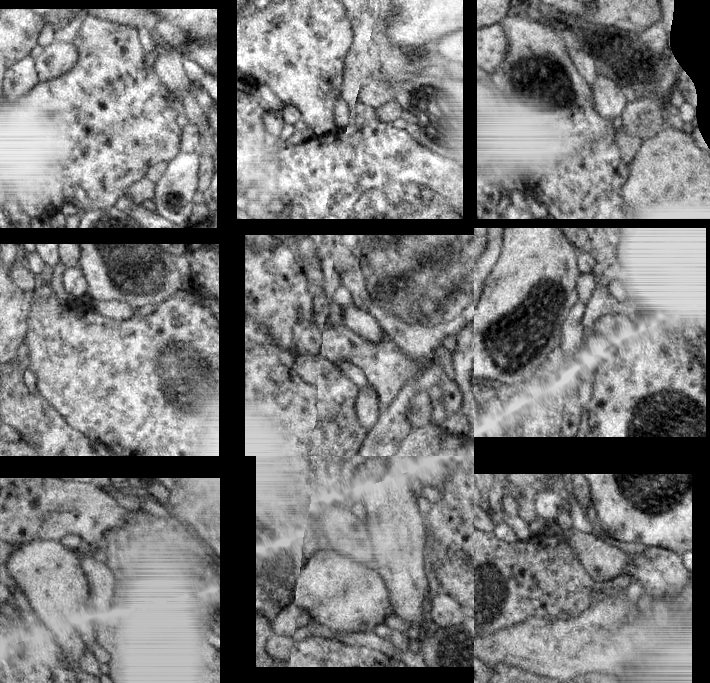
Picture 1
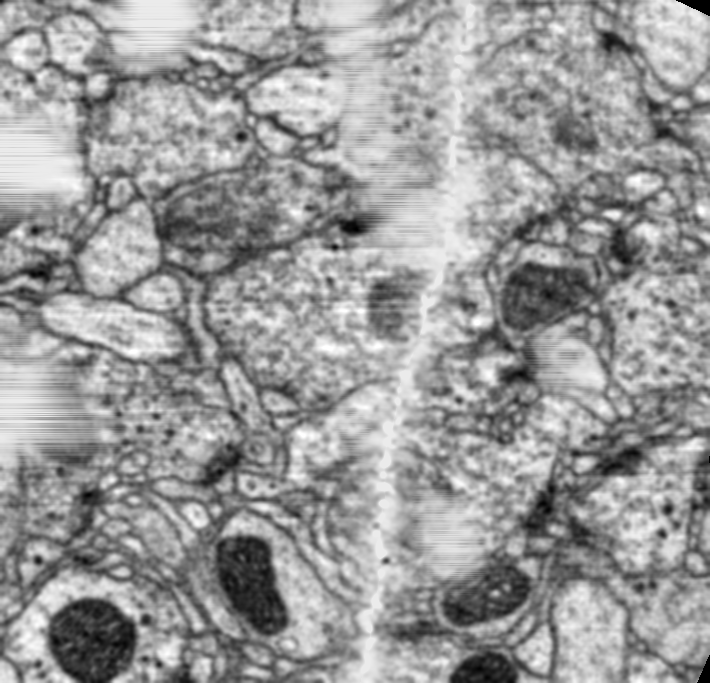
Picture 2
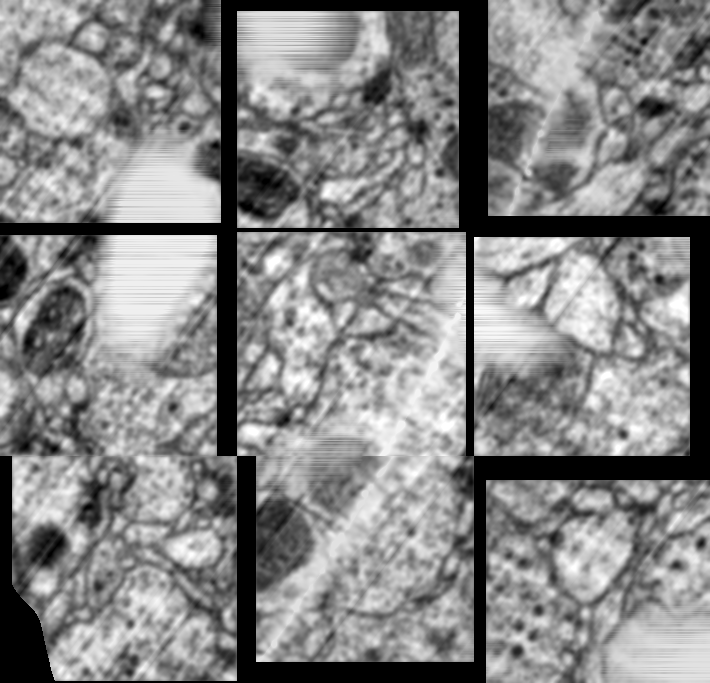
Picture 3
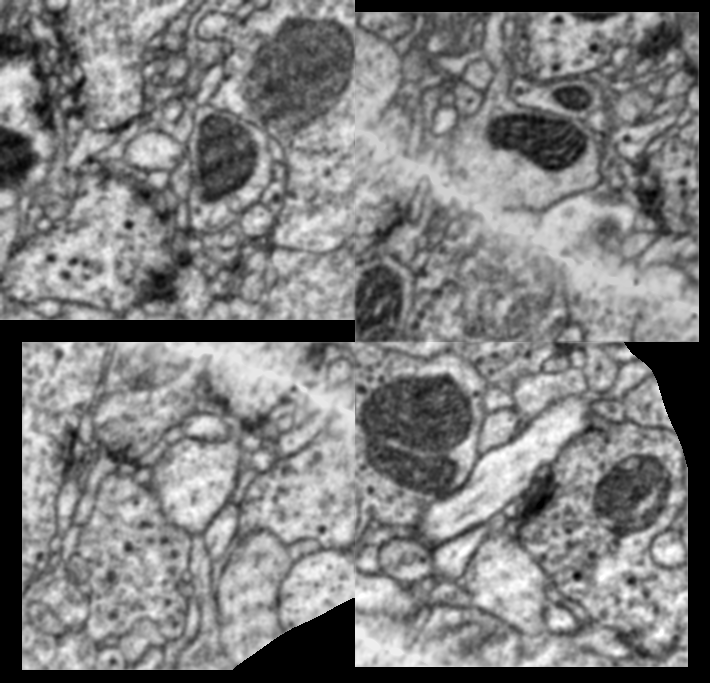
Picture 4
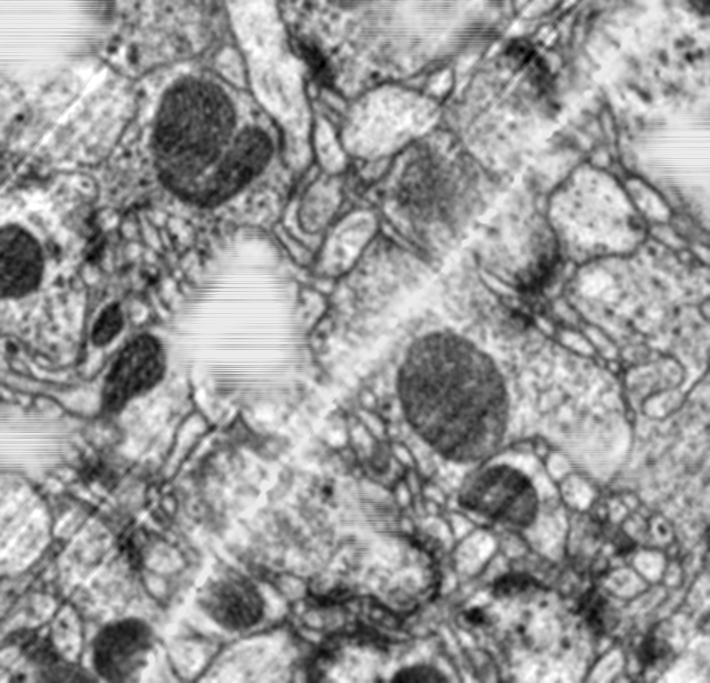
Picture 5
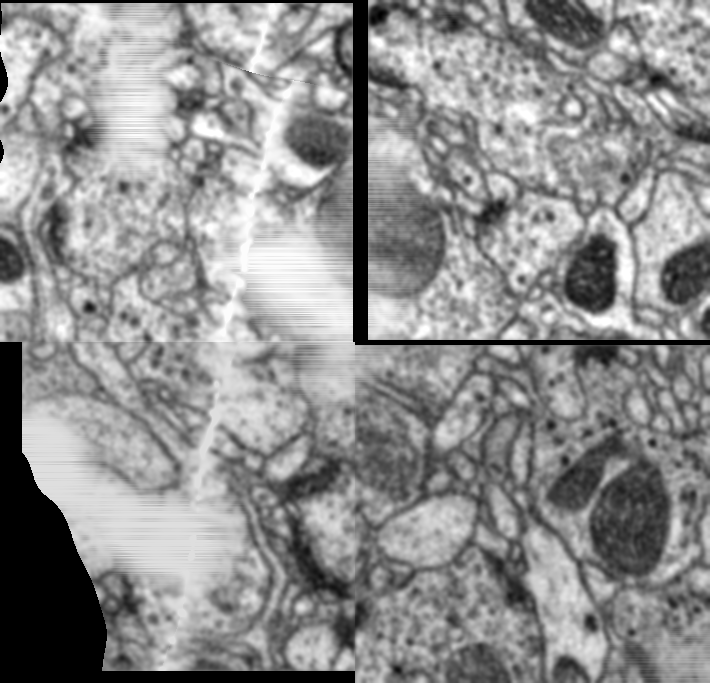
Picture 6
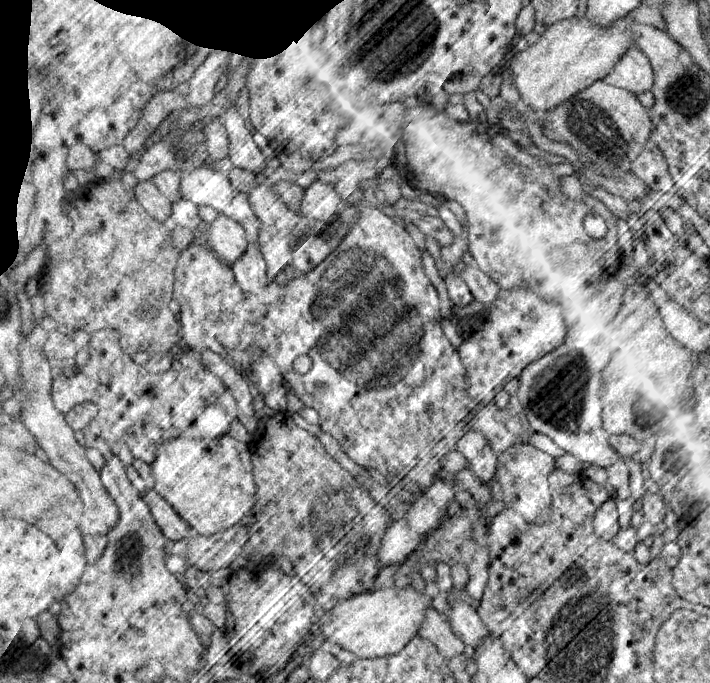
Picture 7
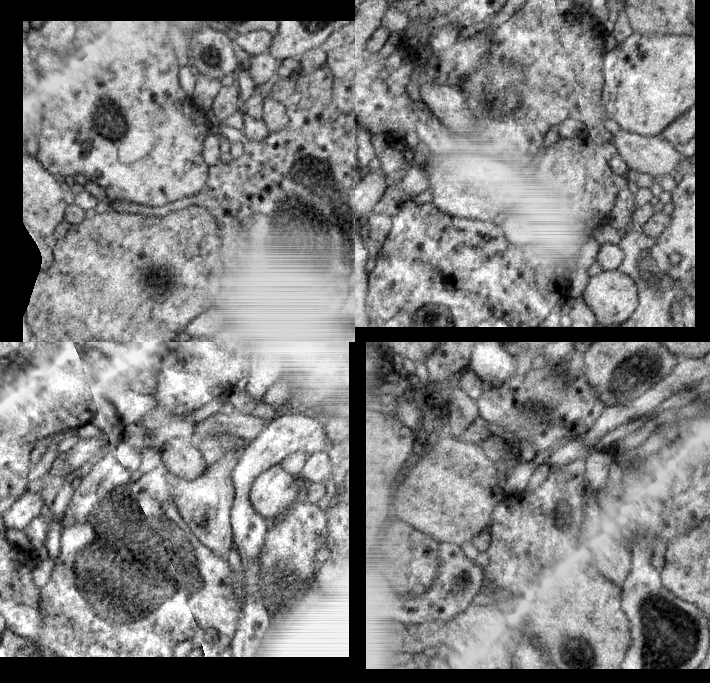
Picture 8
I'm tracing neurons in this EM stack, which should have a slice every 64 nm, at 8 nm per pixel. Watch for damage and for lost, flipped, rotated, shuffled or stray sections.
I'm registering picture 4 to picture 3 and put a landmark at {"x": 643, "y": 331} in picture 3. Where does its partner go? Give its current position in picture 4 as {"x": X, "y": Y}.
{"x": 565, "y": 600}

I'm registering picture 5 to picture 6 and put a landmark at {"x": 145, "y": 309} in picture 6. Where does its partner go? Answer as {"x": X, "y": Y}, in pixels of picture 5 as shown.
{"x": 677, "y": 352}

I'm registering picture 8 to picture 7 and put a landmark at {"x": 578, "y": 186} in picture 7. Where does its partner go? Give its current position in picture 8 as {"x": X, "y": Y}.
{"x": 653, "y": 430}

